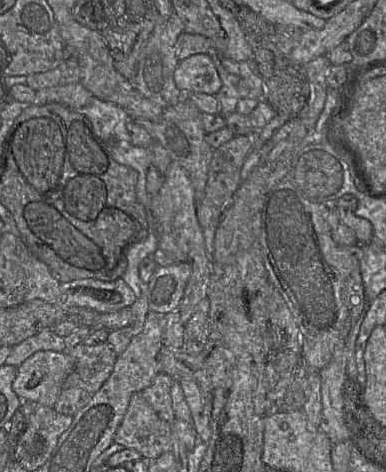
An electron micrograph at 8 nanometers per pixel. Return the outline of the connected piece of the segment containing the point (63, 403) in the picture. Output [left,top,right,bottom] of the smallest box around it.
[53,342,118,416]

